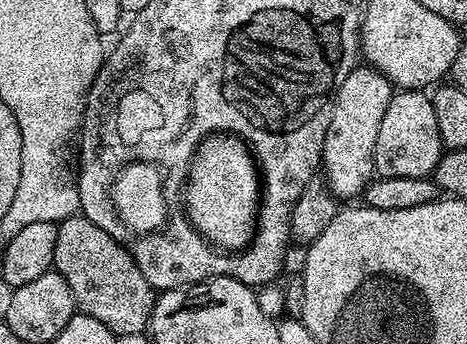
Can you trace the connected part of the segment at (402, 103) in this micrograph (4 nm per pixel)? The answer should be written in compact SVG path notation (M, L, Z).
M420 89L395 92L393 99L388 103L388 111L384 111L380 131L376 134L375 174L400 179L430 177L440 163L443 152L444 146L440 139L440 126L436 124L433 100Z

